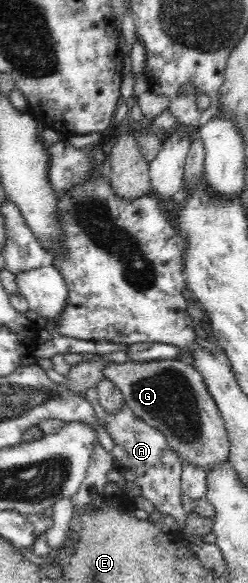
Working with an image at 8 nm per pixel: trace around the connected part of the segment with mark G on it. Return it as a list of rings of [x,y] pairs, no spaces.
[[[175,360],[153,361],[153,363],[107,363],[103,367],[104,379],[111,381],[122,394],[124,406],[135,416],[147,423],[154,430],[165,436],[169,449],[182,462],[182,466],[191,465],[196,469],[203,469],[211,473],[213,469],[221,467],[228,462],[230,454],[230,441],[224,421],[219,415],[216,403],[209,394],[202,375],[187,363]]]

